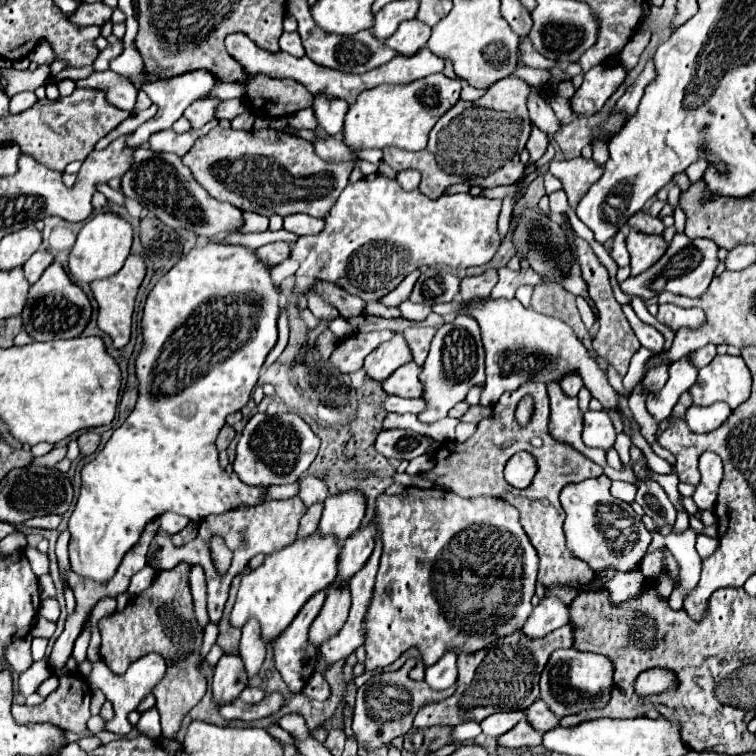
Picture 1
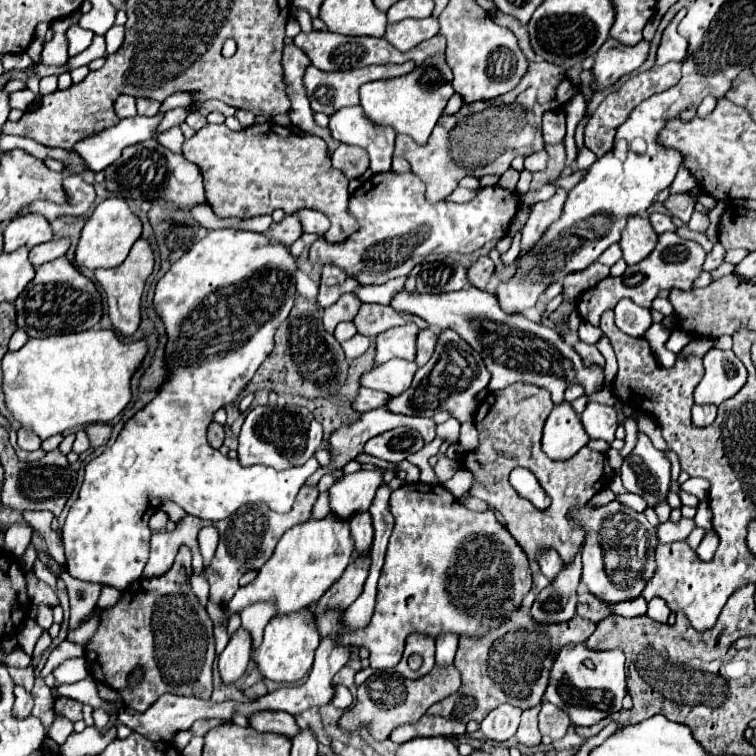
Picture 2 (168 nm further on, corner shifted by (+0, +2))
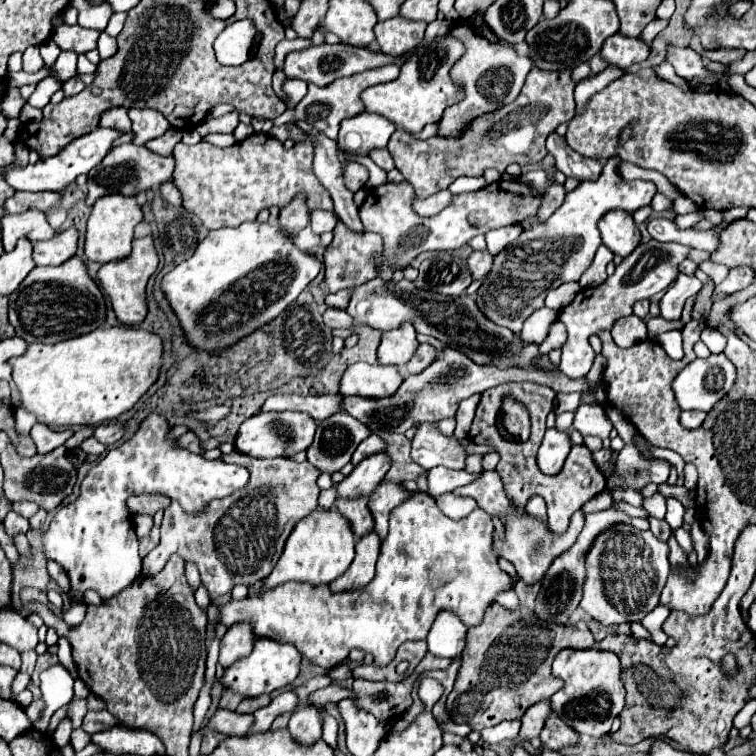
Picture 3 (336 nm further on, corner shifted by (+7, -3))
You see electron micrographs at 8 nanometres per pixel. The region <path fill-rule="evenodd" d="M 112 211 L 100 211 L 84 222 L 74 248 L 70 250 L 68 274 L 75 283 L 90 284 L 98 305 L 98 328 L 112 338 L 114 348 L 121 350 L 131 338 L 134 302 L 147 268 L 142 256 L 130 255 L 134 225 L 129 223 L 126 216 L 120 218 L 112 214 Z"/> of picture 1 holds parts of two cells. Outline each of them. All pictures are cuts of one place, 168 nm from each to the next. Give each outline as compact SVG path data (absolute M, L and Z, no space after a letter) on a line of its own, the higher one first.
M112 209L100 211L93 218L87 219L78 232L74 248L68 258L69 276L73 281L92 283L96 280L110 279L122 269L125 260L130 255L132 246L133 227L126 216L120 218L112 214Z
M129 255L122 269L111 276L110 279L96 280L90 283L90 288L98 305L96 322L98 328L112 338L114 348L121 350L131 338L132 317L134 302L136 300L140 284L146 275L146 260L142 256Z

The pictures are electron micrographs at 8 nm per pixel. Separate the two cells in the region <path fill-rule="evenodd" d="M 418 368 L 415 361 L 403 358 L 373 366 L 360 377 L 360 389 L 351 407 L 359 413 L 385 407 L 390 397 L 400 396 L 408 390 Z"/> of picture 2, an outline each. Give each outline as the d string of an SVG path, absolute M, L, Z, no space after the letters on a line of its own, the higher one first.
M393 358L364 372L359 380L360 387L386 393L390 397L400 396L412 385L418 368L415 361Z
M360 387L356 393L355 400L351 402L351 407L359 413L368 412L368 410L385 407L389 398L390 395L386 393Z

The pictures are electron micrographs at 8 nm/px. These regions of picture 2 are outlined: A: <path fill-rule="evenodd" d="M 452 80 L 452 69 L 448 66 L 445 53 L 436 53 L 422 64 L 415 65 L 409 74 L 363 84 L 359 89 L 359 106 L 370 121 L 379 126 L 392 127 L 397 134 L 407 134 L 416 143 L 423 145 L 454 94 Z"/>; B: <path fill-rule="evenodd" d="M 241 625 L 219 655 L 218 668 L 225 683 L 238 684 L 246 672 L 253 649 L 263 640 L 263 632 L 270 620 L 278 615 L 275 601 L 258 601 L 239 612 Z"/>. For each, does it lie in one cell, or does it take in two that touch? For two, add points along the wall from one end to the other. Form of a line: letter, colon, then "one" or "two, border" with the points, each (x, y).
A: one
B: two, border (240, 625), (248, 631), (252, 639), (253, 648)

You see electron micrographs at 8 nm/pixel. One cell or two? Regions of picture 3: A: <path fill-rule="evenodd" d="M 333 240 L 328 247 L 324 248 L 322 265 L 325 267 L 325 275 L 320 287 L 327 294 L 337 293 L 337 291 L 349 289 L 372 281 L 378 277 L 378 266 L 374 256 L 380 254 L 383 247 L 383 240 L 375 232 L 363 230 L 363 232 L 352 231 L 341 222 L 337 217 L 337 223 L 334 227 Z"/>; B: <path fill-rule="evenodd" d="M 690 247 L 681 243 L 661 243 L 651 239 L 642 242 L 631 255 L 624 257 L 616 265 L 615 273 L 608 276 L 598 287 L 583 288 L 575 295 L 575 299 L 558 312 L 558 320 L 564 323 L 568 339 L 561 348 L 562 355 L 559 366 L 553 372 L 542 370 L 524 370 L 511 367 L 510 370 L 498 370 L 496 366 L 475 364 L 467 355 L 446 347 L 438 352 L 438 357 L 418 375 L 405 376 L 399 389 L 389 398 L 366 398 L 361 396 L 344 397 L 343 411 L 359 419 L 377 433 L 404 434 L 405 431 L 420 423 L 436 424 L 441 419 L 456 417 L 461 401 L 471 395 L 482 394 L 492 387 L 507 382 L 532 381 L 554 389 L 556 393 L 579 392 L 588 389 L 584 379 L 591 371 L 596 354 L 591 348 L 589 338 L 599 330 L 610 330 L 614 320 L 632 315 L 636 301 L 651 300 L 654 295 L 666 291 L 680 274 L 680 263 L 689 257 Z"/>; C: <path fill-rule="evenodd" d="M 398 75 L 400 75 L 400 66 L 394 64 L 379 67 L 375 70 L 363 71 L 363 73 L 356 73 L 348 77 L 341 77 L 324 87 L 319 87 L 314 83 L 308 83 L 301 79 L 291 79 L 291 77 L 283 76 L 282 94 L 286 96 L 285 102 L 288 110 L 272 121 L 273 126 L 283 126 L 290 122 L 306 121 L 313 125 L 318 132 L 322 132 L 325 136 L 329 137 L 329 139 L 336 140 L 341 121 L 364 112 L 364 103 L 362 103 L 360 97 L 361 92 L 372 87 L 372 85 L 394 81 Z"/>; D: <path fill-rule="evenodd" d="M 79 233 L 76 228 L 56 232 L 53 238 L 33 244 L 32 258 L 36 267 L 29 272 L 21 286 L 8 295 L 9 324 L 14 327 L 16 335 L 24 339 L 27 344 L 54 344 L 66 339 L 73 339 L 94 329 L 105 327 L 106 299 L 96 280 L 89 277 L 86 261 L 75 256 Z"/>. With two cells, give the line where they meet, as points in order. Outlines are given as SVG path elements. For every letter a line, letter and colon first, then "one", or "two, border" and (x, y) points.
A: one
B: two, border (556, 369), (571, 378), (583, 378)
C: two, border (308, 83), (305, 94), (288, 110)
D: two, border (74, 256), (59, 264), (36, 266)

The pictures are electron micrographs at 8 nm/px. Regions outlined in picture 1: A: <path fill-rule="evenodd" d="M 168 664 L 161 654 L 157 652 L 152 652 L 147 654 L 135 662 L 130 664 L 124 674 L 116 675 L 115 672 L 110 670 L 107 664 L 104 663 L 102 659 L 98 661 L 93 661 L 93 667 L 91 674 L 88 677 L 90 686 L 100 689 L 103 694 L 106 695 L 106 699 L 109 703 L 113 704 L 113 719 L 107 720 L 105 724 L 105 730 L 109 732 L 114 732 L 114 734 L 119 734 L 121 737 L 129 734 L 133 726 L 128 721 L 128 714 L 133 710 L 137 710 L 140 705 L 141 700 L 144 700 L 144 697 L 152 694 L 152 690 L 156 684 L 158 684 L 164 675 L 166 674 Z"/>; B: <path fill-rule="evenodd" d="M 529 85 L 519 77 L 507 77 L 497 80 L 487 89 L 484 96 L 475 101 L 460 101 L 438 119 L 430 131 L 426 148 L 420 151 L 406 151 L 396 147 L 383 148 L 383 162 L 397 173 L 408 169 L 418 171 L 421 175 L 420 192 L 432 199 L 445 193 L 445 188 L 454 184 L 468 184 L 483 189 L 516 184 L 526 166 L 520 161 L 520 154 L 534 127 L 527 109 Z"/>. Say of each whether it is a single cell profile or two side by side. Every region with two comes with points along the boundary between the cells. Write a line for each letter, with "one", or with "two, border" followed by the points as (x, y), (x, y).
A: one
B: one

